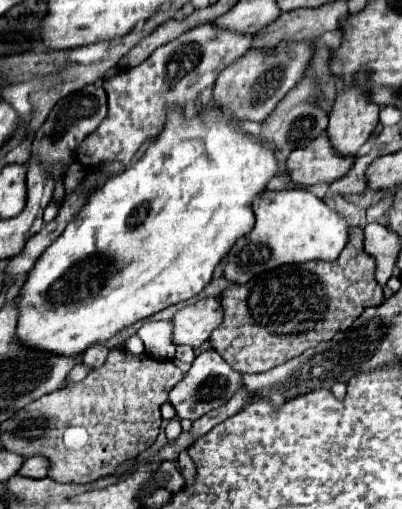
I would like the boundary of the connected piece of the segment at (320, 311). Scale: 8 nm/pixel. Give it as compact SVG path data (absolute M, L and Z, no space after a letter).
M351 228L347 246L333 262L289 264L265 272L245 286L227 288L221 296L225 318L209 342L231 368L243 374L267 372L285 364L351 326L367 306L383 302L383 290L375 280L375 266L375 258L363 248L363 230Z

